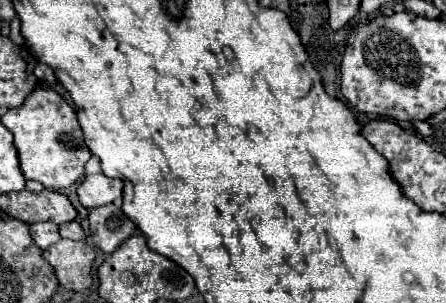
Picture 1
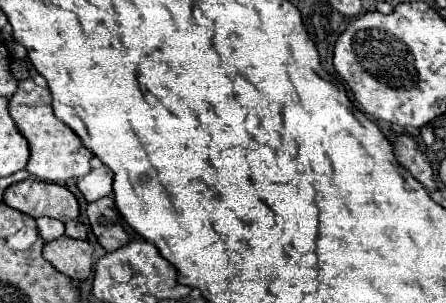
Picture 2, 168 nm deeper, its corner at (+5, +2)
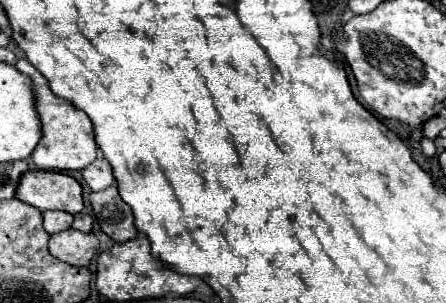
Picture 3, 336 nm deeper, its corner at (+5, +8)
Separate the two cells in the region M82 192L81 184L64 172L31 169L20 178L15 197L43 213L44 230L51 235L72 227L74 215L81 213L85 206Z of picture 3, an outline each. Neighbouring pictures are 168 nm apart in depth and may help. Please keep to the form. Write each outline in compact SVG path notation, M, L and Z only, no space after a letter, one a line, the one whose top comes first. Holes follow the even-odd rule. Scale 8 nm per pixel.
M31 169L20 178L15 197L21 202L46 211L64 211L76 215L84 208L82 186L58 171Z
M46 211L43 213L43 227L49 235L69 230L74 215L64 211Z

